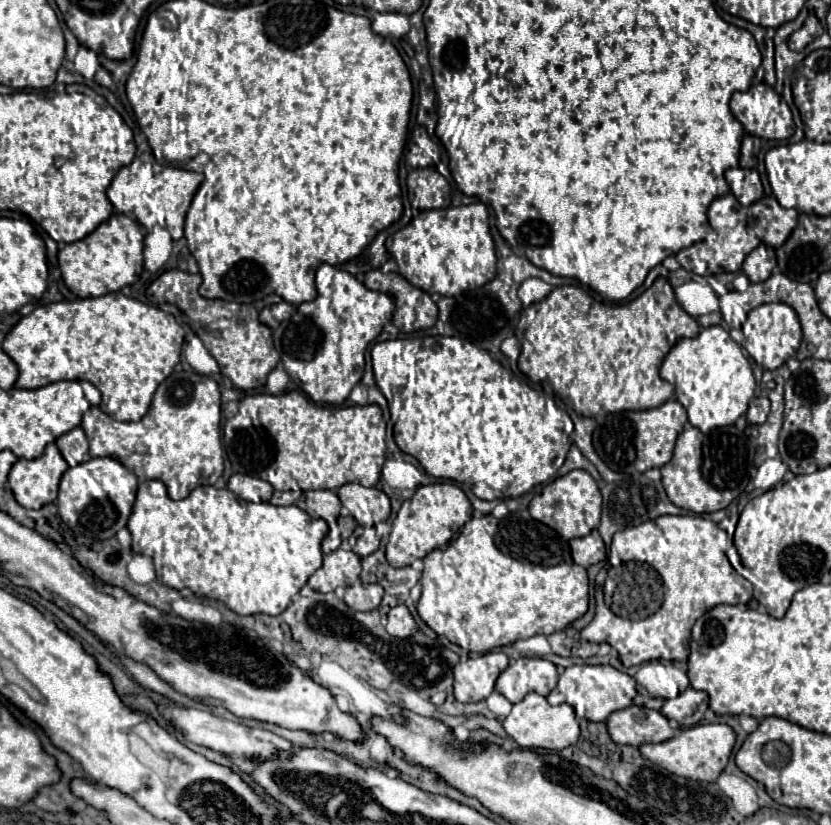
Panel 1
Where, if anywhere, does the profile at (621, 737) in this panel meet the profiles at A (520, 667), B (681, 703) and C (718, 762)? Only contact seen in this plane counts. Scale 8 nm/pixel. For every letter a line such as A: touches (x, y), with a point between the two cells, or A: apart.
A: apart
B: touches (666, 716)
C: touches (659, 741)

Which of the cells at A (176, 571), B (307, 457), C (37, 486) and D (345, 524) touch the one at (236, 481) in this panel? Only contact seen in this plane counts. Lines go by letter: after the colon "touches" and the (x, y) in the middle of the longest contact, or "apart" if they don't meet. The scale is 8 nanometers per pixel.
A: touches (244, 499)
B: touches (256, 477)
C: apart
D: apart

